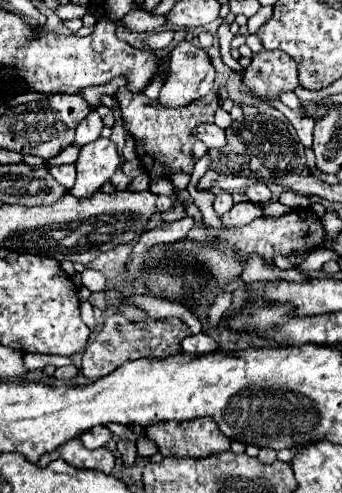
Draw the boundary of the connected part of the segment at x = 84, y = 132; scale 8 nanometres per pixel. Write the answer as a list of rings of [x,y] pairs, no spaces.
[[[96,110],[90,112],[90,116],[86,116],[78,128],[76,128],[76,138],[74,138],[74,146],[84,146],[92,140],[98,140],[100,138],[100,132],[102,132],[102,118],[98,116]]]

